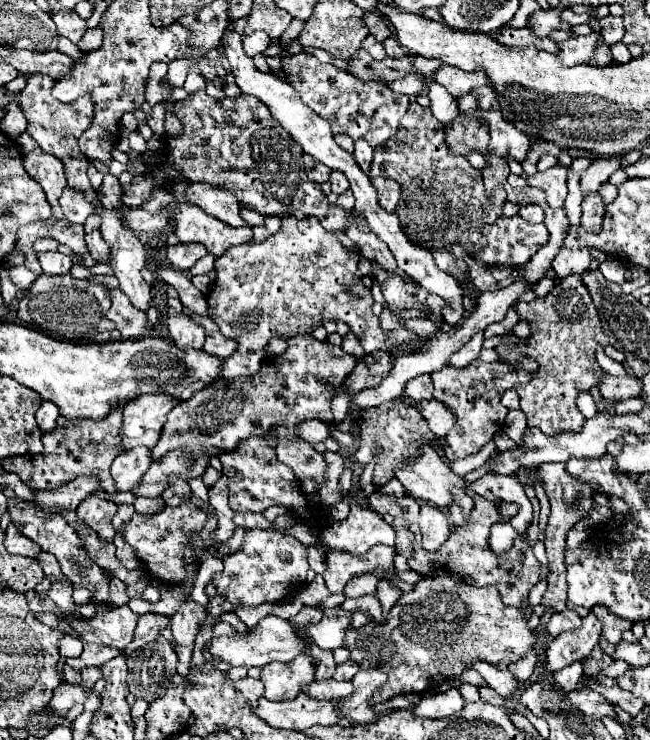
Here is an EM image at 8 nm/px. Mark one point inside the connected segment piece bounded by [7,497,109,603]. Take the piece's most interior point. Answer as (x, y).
(51, 532)

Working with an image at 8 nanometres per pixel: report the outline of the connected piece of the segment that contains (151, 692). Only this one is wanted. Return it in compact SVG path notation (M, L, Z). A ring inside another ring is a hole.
M159 635L153 643L127 657L129 691L145 701L163 697L171 677L175 675L175 665L177 655L171 649L171 643L163 635Z

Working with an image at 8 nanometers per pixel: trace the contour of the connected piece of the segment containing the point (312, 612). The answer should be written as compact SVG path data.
M305 607L305 609L301 609L295 617L291 617L289 621L295 623L297 629L301 629L301 633L305 633L305 625L317 623L317 621L321 621L321 617L323 617L323 613L317 611L315 607Z

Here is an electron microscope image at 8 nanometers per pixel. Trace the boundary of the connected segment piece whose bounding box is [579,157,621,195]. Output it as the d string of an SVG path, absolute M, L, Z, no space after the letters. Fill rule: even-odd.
M607 157L607 159L593 159L591 165L581 173L581 191L583 195L589 195L597 191L613 171L621 167L619 157Z

